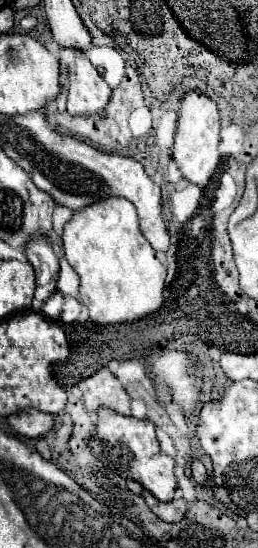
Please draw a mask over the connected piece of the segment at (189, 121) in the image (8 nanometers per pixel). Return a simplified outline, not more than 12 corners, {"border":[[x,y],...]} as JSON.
{"border":[[186,91],[172,157],[206,187],[220,161],[220,111]]}

